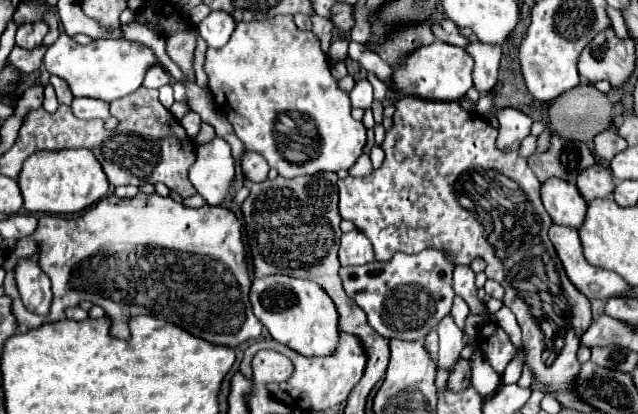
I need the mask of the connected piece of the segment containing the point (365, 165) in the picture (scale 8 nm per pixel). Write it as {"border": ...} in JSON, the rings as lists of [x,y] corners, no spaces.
{"border":[[[361,154],[359,158],[357,158],[357,162],[349,168],[349,174],[351,176],[365,176],[365,174],[369,174],[373,168],[371,168],[371,160],[369,160],[369,154]]]}

